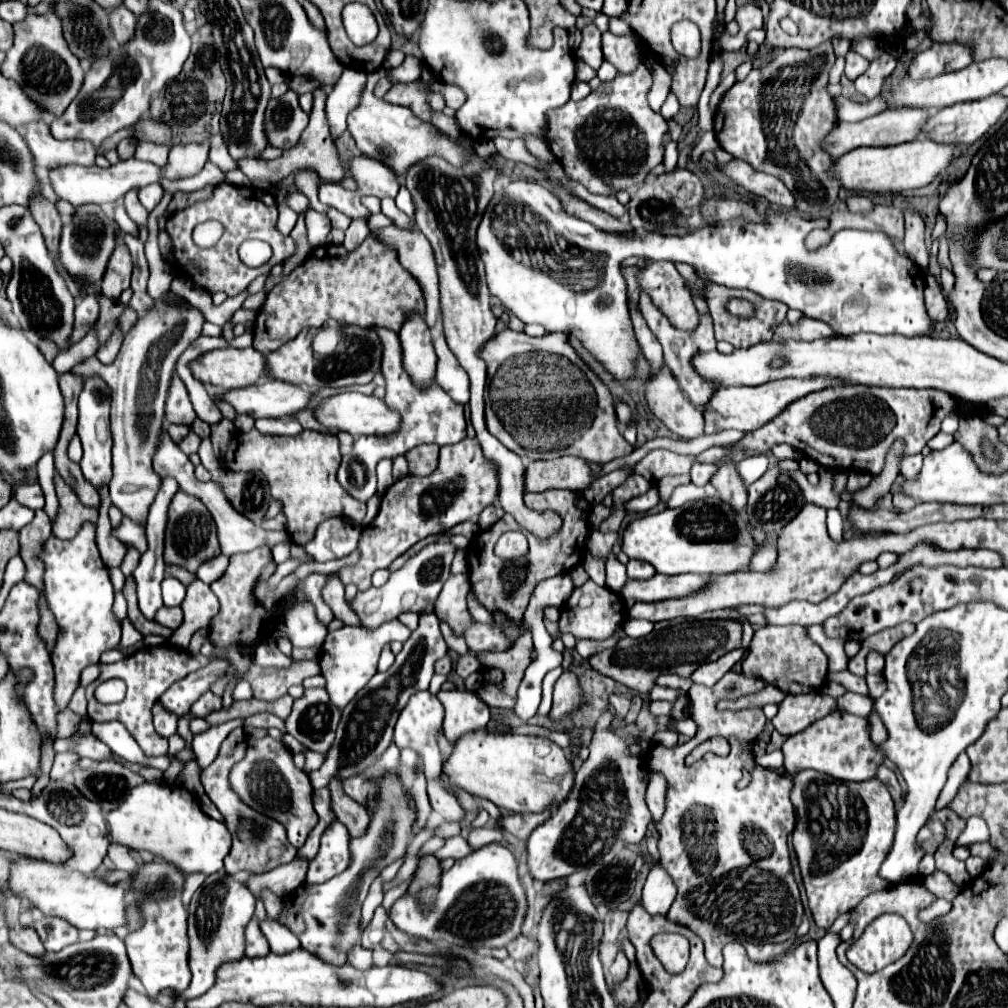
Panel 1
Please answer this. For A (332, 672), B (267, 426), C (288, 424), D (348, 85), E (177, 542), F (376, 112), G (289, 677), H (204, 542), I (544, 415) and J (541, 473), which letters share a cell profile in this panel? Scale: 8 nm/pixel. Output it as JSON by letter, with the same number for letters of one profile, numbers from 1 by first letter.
{"A":1,"B":2,"C":2,"D":3,"E":4,"F":5,"G":6,"H":4,"I":7,"J":8}

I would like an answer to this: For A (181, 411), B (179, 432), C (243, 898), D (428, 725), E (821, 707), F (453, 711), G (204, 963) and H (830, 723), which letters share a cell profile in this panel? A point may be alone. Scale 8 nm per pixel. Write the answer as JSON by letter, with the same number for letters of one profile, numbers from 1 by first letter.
{"A":1,"B":2,"C":3,"D":4,"E":5,"F":6,"G":3,"H":7}

